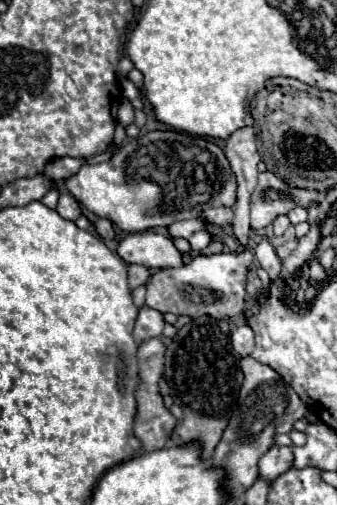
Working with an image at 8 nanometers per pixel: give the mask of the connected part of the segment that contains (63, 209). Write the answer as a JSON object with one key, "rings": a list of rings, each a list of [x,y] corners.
{"rings":[[[60,195],[56,211],[58,211],[60,217],[70,219],[70,221],[74,221],[74,219],[80,217],[80,205],[78,205],[78,201],[72,195]]]}

